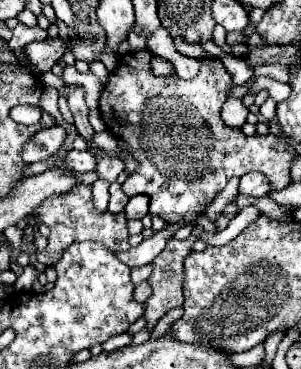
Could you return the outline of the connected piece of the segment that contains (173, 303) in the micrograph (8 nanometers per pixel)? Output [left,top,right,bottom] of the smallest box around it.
[143,226,203,330]

